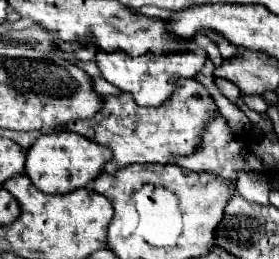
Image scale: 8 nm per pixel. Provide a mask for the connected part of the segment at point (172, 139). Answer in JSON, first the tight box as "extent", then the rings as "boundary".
{"extent":[63,79,215,173],"boundary":[[[183,79],[179,89],[175,89],[175,95],[171,95],[161,107],[139,107],[127,93],[105,95],[103,111],[99,111],[99,115],[85,121],[65,123],[63,129],[75,131],[93,143],[111,149],[113,157],[105,163],[103,171],[115,173],[133,163],[169,163],[175,155],[191,155],[197,149],[205,123],[215,115],[215,109],[215,101],[201,83],[195,79]]]}

